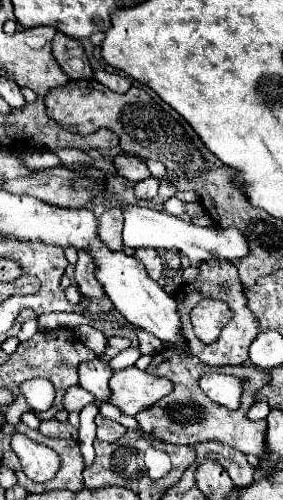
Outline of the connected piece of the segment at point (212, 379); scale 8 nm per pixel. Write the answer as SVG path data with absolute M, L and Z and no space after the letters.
M205 374L201 378L201 386L207 396L213 398L213 402L223 404L231 410L237 410L241 404L243 394L243 380L237 376L227 374Z

